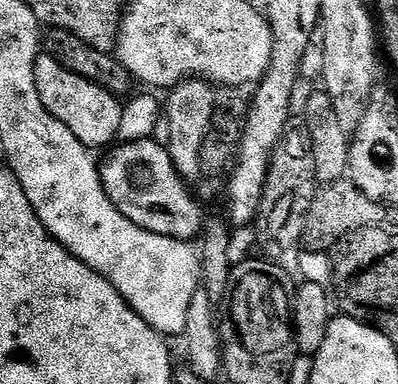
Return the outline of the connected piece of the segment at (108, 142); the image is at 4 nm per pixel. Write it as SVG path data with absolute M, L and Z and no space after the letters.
M47 53L36 58L34 85L38 85L38 97L42 97L42 105L46 105L48 112L58 117L58 121L62 121L62 125L66 125L70 133L82 141L82 145L89 149L108 149L117 142L124 116L121 96L110 93L102 85L88 81L78 73L70 73L70 69L58 65L58 61L54 61L54 57Z

